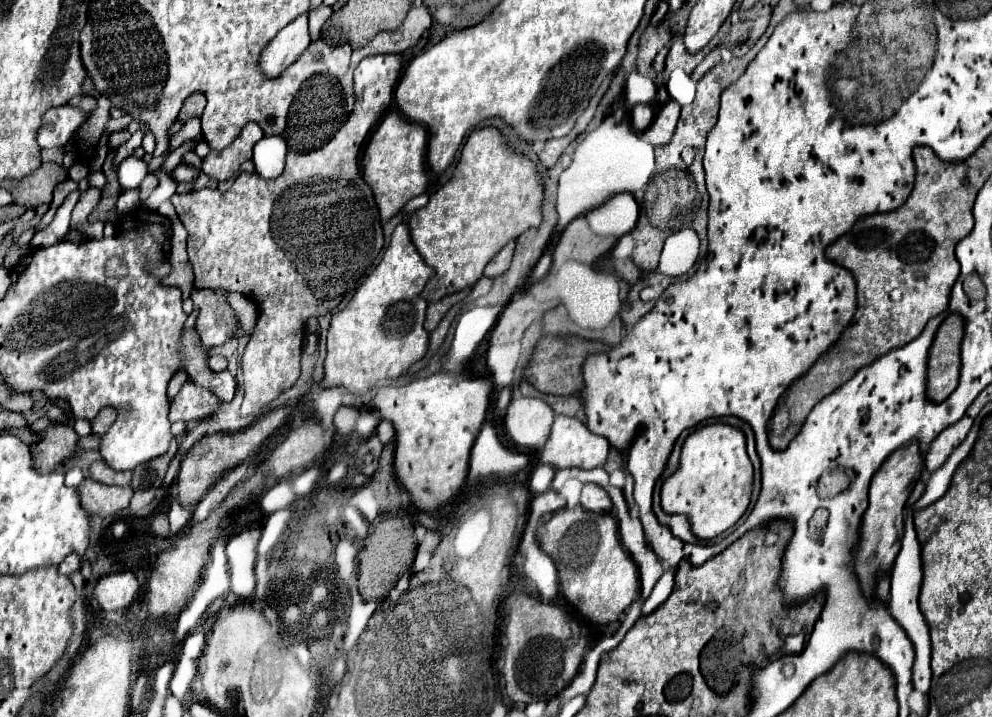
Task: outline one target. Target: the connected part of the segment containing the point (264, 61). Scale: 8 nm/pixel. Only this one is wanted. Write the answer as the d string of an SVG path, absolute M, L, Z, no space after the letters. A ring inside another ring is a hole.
M302 14L286 28L282 28L270 44L266 44L258 58L258 70L268 78L278 78L290 64L300 58L308 44L308 16Z

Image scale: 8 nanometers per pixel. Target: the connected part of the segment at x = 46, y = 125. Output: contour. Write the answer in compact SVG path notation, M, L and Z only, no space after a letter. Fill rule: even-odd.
M58 106L50 108L42 118L42 128L38 132L40 148L56 148L66 146L68 140L76 134L76 130L84 124L86 112L78 106Z

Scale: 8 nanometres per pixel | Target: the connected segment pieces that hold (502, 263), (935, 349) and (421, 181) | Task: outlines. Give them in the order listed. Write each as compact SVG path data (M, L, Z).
M508 242L508 244L488 262L488 266L484 268L484 276L496 278L496 276L504 274L504 272L508 270L508 266L510 266L512 254L514 254L514 242Z
M950 314L938 328L928 356L926 396L930 402L944 402L958 384L960 340L964 336L962 318Z
M388 112L374 130L362 156L362 170L364 170L364 180L370 184L374 192L382 220L390 220L394 214L402 210L402 206L410 198L426 192L430 180L424 166L426 136L428 132L422 124L410 122L398 112Z

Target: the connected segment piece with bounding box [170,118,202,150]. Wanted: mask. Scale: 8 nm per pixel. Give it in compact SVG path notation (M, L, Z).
M192 118L192 120L188 120L176 134L170 136L170 146L176 150L176 148L182 146L184 142L200 140L200 138L202 138L202 132L200 132L200 118Z

